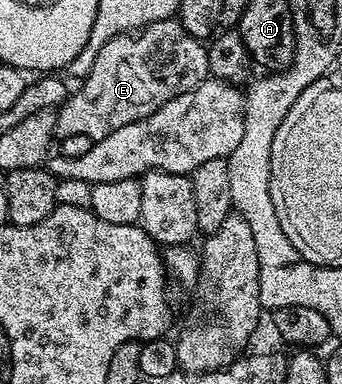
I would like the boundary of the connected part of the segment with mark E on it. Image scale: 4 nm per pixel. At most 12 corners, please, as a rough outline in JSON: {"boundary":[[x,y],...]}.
{"boundary":[[165,18],[117,34],[56,111],[100,139],[195,90],[206,46]]}

